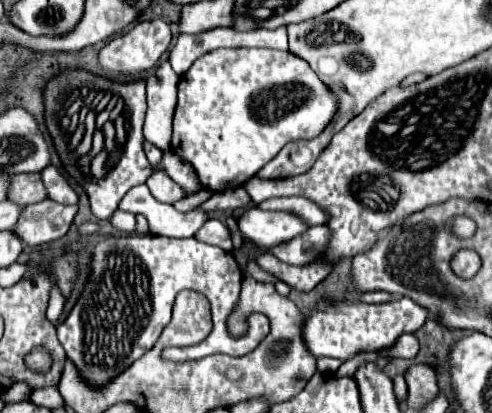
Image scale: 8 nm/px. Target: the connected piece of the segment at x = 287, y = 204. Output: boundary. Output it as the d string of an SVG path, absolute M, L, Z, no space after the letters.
M279 197L279 199L269 199L258 205L263 211L295 211L299 219L305 219L305 223L311 225L323 225L325 223L325 213L311 201L303 197Z

